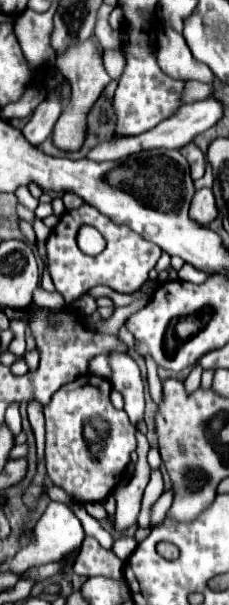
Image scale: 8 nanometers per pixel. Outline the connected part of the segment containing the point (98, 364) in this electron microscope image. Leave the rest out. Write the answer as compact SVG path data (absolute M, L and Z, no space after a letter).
M104 354L92 358L88 370L90 370L92 374L98 374L98 376L104 376L104 378L110 378L110 366L108 366L108 360L106 360Z

